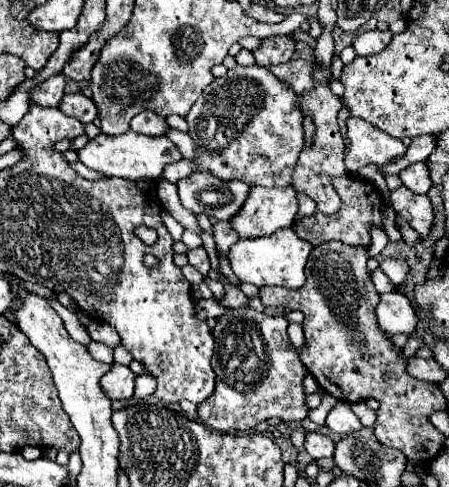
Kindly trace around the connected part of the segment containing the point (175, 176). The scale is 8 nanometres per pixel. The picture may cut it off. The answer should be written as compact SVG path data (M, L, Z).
M181 160L181 162L175 162L175 164L167 166L165 172L161 174L161 178L165 178L165 180L169 180L169 182L175 184L175 182L179 182L183 178L189 178L193 172L197 172L195 164L191 160Z

